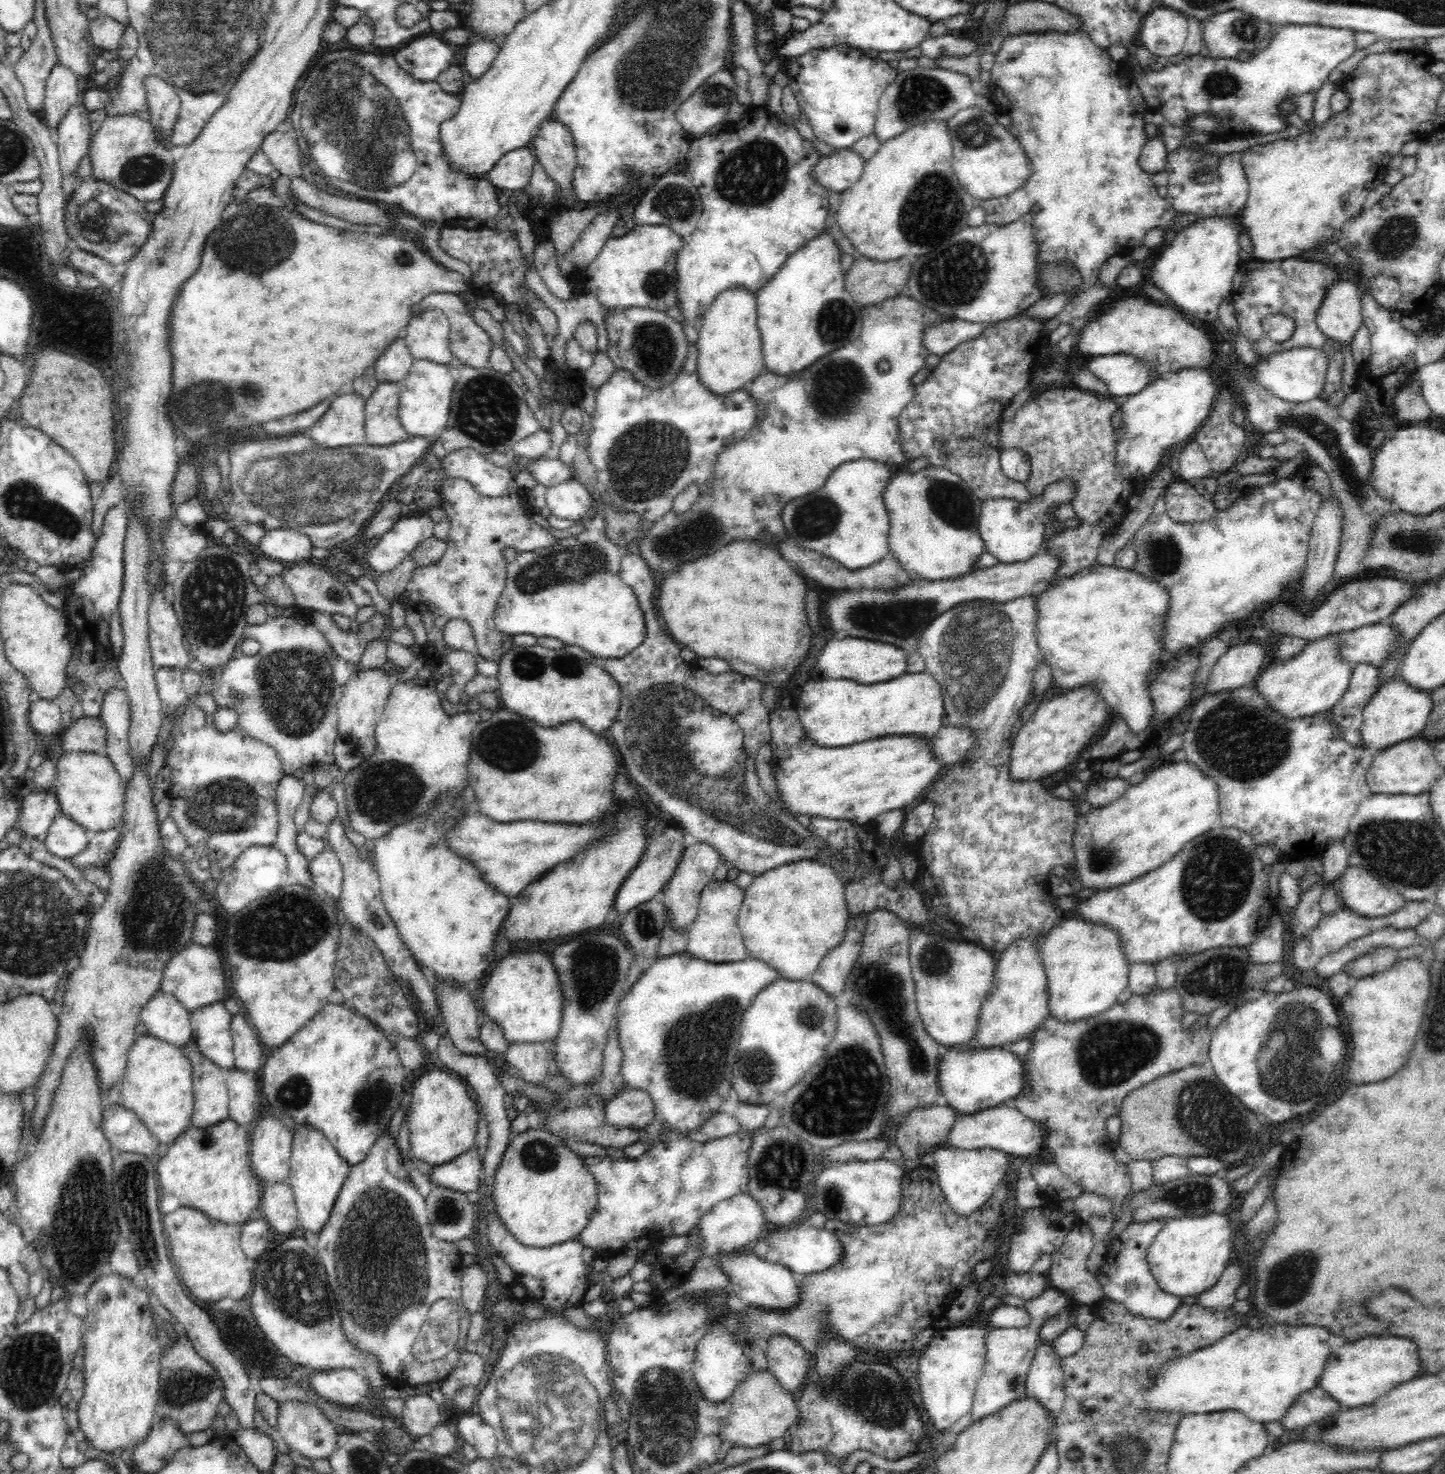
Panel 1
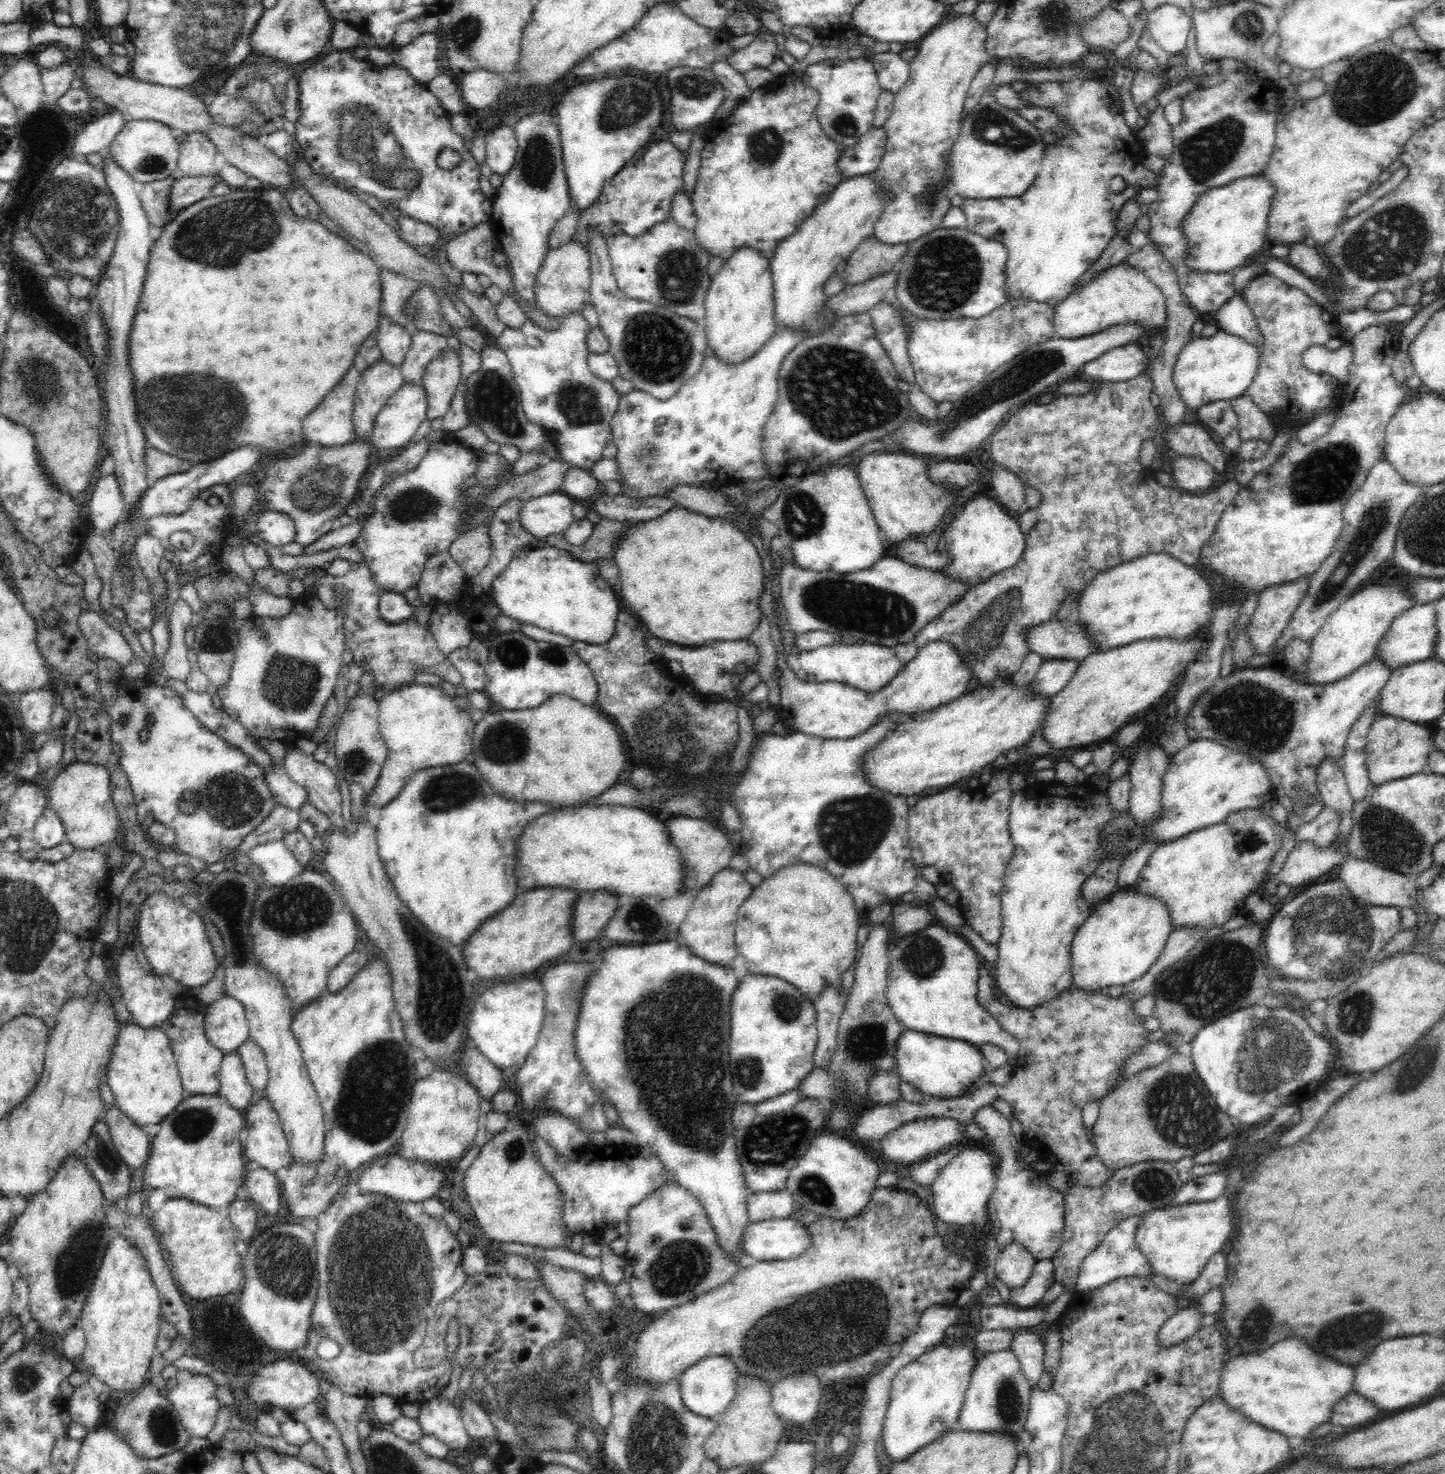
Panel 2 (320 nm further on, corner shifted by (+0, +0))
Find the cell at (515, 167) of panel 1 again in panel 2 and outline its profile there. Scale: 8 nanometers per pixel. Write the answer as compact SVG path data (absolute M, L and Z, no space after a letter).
M496 125L484 136L485 162L492 173L506 175L514 163L517 142L513 128L508 125Z

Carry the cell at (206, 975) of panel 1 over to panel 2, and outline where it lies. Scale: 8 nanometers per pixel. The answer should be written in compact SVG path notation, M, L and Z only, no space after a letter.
M162 890L148 895L138 914L137 938L152 972L172 976L187 990L202 987L214 975L218 960L212 951L212 943L204 929L204 916L185 904L179 898L172 898Z

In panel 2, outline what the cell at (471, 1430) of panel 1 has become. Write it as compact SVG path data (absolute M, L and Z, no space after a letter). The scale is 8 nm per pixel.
M440 1393L436 1398L420 1404L417 1419L424 1435L434 1436L450 1448L466 1448L466 1444L472 1440L457 1403L447 1401Z

